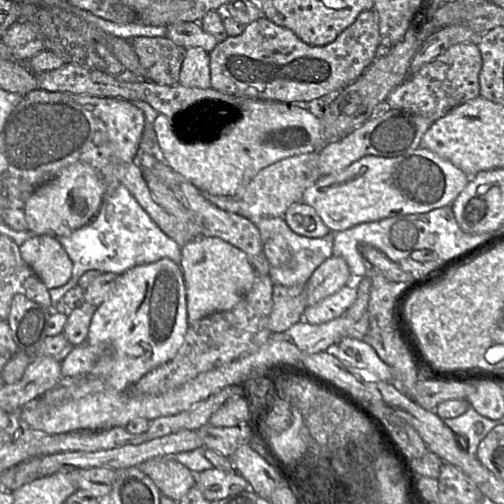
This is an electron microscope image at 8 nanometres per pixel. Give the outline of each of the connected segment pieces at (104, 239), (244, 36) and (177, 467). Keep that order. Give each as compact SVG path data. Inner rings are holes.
M123 184L112 195L105 196L97 216L90 223L69 236L58 237L58 241L73 263L73 270L66 284L49 290L52 306L58 304L69 289L77 286L79 278L87 271L120 275L135 266L163 258L171 259L179 265L181 260L181 246L157 226Z
M373 9L361 12L333 42L324 46L311 46L288 28L278 26L265 16L261 16L247 24L240 35L228 36L209 52L211 87L237 97L285 103L325 100L358 79L378 56L379 46L379 19Z
M172 456L155 457L138 465L160 492L178 503L195 485L194 474Z

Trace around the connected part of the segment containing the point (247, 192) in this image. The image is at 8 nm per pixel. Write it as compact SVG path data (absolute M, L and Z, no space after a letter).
M318 151L277 161L260 170L245 186L239 199L249 206L249 214L252 216L284 217L287 208L301 202L304 191L322 176L318 161Z

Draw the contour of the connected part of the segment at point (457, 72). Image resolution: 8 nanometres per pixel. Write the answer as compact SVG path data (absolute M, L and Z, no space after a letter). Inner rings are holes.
M477 40L453 45L416 73L408 75L389 93L385 104L389 108L404 109L436 121L457 105L480 95L481 67L482 57Z

